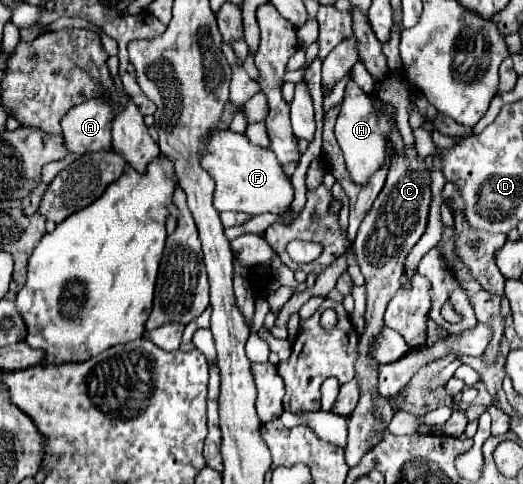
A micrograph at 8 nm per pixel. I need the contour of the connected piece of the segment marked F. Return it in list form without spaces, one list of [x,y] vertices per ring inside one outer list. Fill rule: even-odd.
[[[217,130],[207,138],[205,148],[199,156],[201,156],[201,168],[215,180],[213,206],[219,212],[233,210],[245,214],[263,214],[263,212],[281,214],[293,202],[291,180],[285,176],[281,164],[275,158],[275,152],[253,146],[245,134],[235,134],[231,130]]]

